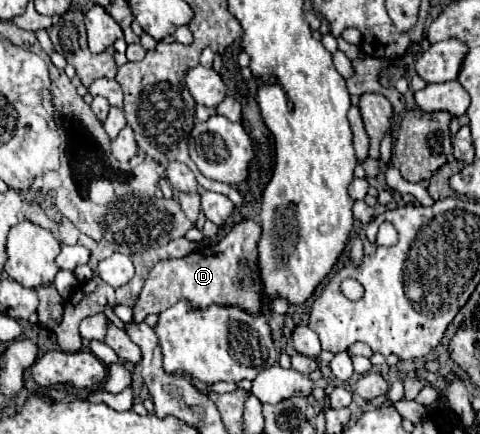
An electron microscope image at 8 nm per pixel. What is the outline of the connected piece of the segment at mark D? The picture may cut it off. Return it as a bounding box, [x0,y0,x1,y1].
[133,220,261,322]

